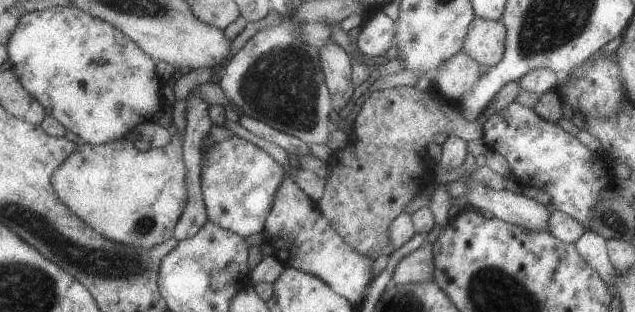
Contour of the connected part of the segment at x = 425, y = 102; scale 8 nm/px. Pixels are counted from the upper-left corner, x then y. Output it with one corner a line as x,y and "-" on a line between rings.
416,86
375,90
370,95
364,94
364,98
364,105
354,119
353,136
350,138
355,142
355,147
335,152
328,163
331,177
326,180
327,192
317,203
317,207
349,245
361,255
377,259
382,255
390,256
396,250
389,235
392,232
393,221
405,213
405,207
415,199
415,196
436,181
435,177
431,176
434,160
427,152
427,144
433,142
435,135
439,133
457,136
466,141
481,139
483,125
477,123
477,120
470,119
460,108
449,105
447,100
436,99
427,90

